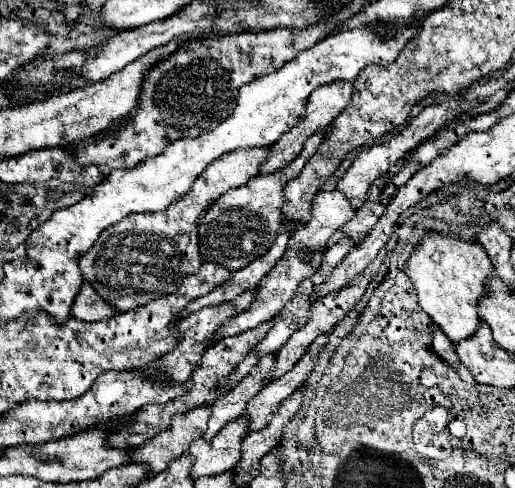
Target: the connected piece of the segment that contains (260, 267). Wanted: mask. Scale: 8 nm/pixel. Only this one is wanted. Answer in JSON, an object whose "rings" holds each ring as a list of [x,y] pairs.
{"rings":[[[284,224],[282,230],[280,230],[280,234],[278,234],[278,238],[276,238],[276,242],[274,242],[274,246],[270,248],[270,252],[266,252],[262,258],[254,260],[254,264],[248,264],[246,268],[234,272],[232,278],[230,278],[226,284],[214,288],[210,294],[194,300],[194,302],[182,312],[182,318],[188,316],[188,314],[192,314],[192,312],[196,312],[198,308],[218,306],[218,304],[222,304],[222,302],[230,302],[230,300],[234,300],[236,296],[240,296],[242,292],[246,292],[246,290],[250,290],[250,288],[256,288],[258,282],[262,280],[262,276],[266,276],[266,272],[270,272],[270,268],[274,268],[274,264],[278,262],[278,258],[282,258],[284,250],[286,250],[286,246],[288,246],[288,240],[290,240],[290,236],[292,236],[292,232],[294,232],[294,228],[288,226],[288,224]]]}

